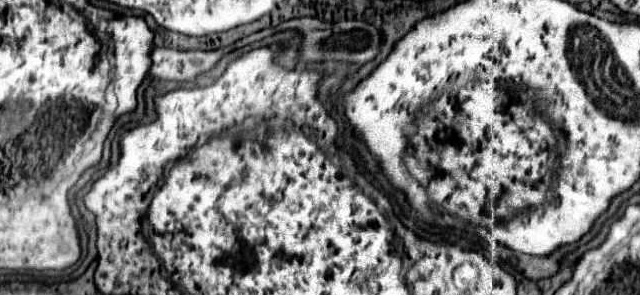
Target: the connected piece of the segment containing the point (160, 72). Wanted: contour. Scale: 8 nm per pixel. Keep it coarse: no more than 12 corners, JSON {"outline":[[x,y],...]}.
{"outline":[[152,50],[150,76],[188,82],[210,72],[222,50]]}

